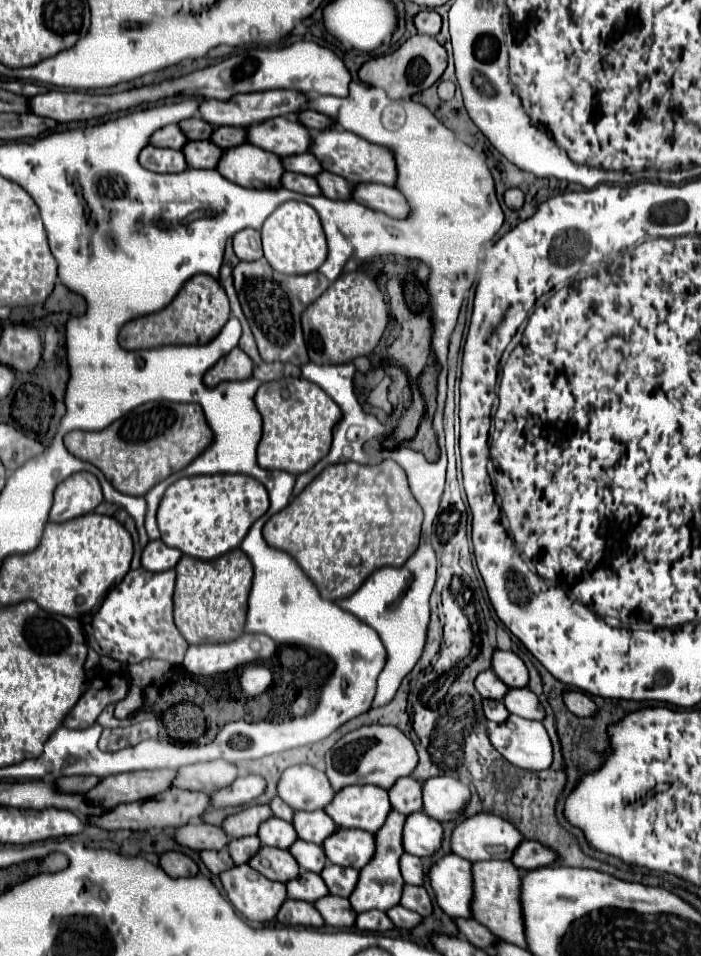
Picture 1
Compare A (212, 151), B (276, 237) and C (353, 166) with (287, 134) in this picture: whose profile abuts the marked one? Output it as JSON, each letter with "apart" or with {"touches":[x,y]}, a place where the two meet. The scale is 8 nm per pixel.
{"A":"apart","B":"apart","C":{"touches":[311,141]}}

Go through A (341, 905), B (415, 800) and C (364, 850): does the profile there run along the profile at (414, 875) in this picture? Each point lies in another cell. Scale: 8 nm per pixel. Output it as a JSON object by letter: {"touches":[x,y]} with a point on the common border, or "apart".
{"A":"apart","B":"apart","C":"apart"}

